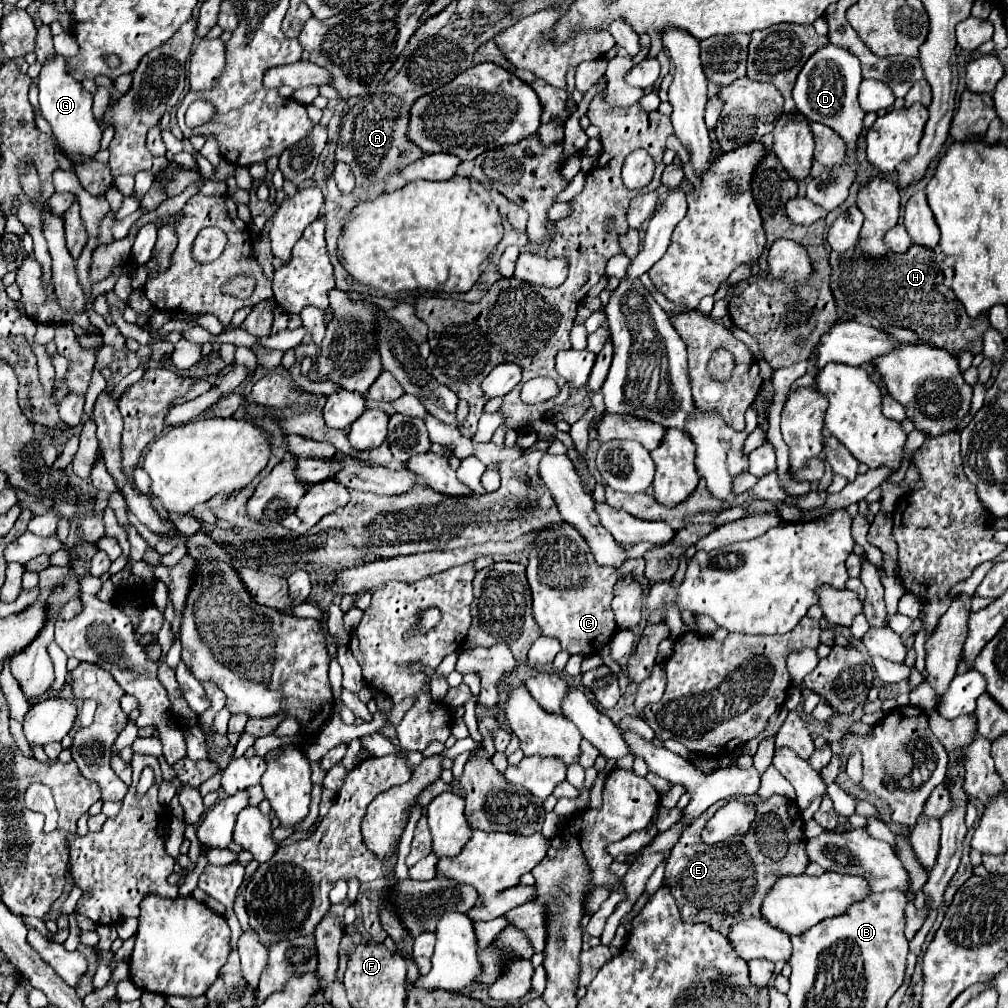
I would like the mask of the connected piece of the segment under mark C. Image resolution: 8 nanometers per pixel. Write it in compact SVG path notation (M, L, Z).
M566 522L548 524L530 544L526 566L526 578L532 592L532 610L538 626L542 628L542 634L556 636L562 644L562 650L570 654L596 654L616 632L610 602L614 596L616 578L626 572L634 572L634 578L642 582L642 588L646 588L642 558L626 562L618 574L610 574L610 570L598 570L578 530L566 526Z

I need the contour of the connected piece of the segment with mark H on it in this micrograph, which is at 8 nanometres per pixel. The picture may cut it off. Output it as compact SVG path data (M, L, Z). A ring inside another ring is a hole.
M910 246L904 254L888 252L878 258L870 258L858 248L850 248L842 254L830 252L830 288L836 306L842 316L858 318L862 314L898 328L908 328L918 334L922 342L948 350L952 356L968 350L972 354L982 352L984 330L990 328L986 316L972 320L954 292L942 284L942 260L940 250L926 250Z

